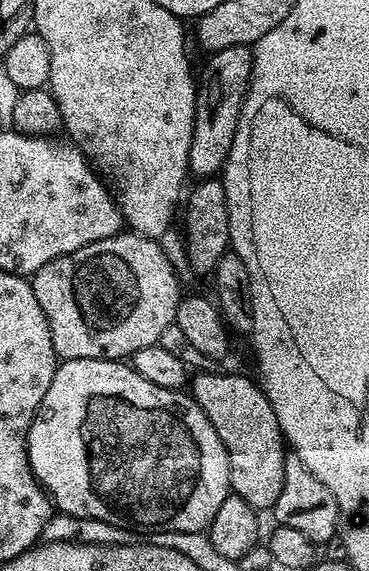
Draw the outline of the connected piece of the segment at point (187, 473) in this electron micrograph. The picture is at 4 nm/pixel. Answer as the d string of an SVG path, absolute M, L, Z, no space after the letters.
M78 358L66 360L56 365L54 382L50 382L50 390L46 390L46 398L38 406L28 431L28 461L30 470L42 485L48 497L52 499L56 512L65 512L67 516L78 518L98 518L98 522L110 522L114 526L122 526L126 530L141 528L145 534L170 530L171 532L202 532L208 523L218 514L218 506L226 502L232 492L230 482L230 462L226 454L226 446L222 446L222 438L218 438L218 430L210 426L210 418L202 414L198 402L184 390L166 390L162 386L154 386L154 382L146 382L142 374L133 370L131 363L124 360L95 360L94 358Z

